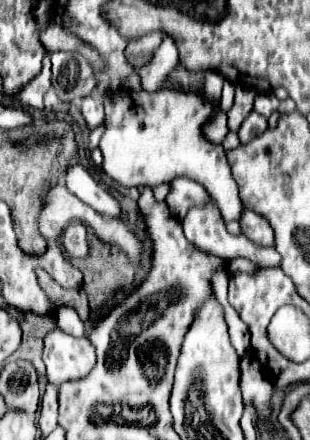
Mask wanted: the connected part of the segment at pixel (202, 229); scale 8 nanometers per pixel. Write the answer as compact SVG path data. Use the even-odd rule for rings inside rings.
M207 202L207 204L201 204L201 206L193 206L193 208L187 212L187 216L183 218L183 232L185 232L185 238L187 238L193 246L197 246L197 248L201 248L201 250L205 250L205 252L209 252L209 254L221 256L223 260L247 258L247 260L251 260L251 262L255 264L261 264L263 267L277 267L281 261L280 254L277 254L273 246L263 247L259 246L259 244L253 244L253 242L247 240L243 234L237 234L237 236L229 234L229 232L225 230L225 222L223 222L223 218L219 216L217 206L215 206L215 204L209 204L209 202Z

